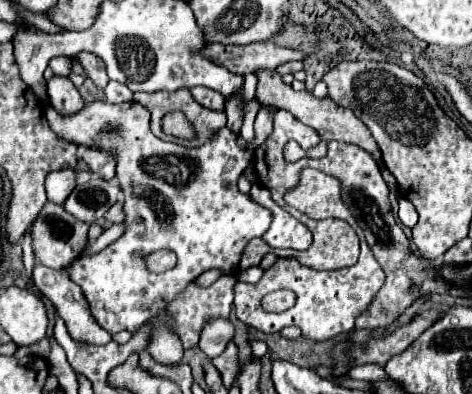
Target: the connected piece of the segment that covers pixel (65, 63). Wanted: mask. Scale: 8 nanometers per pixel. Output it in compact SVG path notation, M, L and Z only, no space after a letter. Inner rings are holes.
M56 57L50 61L50 67L56 75L70 75L72 63L74 63L74 57Z

